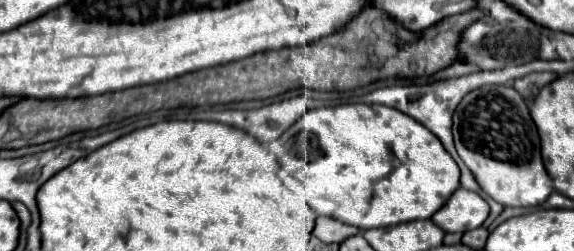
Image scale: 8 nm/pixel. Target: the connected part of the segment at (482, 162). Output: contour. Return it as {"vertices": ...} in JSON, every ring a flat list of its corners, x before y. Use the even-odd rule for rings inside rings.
{"vertices":[[481,86,469,92,453,112,455,148,479,186,503,206,539,206,555,190,543,160,541,140,529,108,513,86]]}

